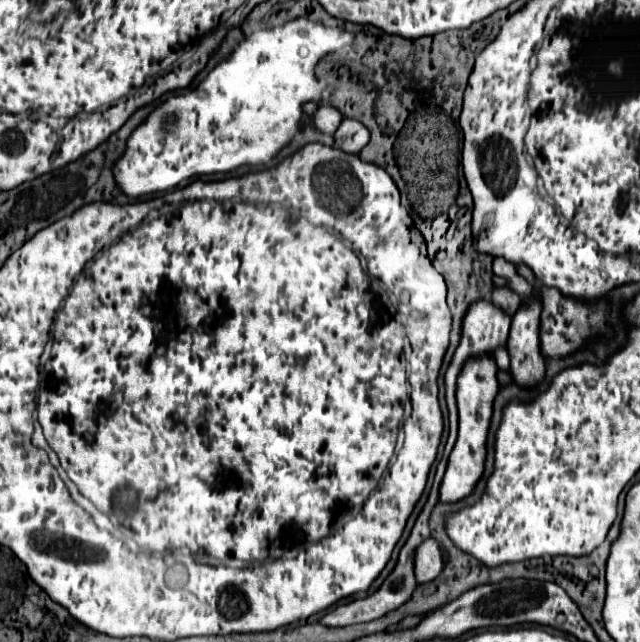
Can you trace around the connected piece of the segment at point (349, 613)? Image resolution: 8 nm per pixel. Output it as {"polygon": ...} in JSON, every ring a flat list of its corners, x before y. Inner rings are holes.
{"polygon":[[424,524,424,526,420,526,420,528,424,528,424,530,420,530,420,532,416,532,416,530,414,530,414,534,410,536,410,540,408,540,408,542,404,544,404,548,400,550,398,564,396,564,396,568,392,570,392,574,384,580,384,584,380,586,380,590,376,590,374,594,370,594,370,596,366,596,366,598,352,600,352,602,348,602,348,604,338,606,336,610,328,612,328,614,326,614,320,622,322,622,324,626,348,626,348,624,360,624,360,622,370,622,370,620,376,620,376,618,384,616,386,612,400,608,400,606,402,606,402,604,404,604,404,602,412,596,414,588,418,586,416,576,414,576,414,552,416,552,416,548,422,544,422,540,426,540,426,538,430,536,428,524]]}

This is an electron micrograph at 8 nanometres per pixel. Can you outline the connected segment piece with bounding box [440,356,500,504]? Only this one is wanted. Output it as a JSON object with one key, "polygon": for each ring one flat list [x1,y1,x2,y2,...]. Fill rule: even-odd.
{"polygon":[[490,356,468,360,460,372,458,378,458,412,460,412,460,430,456,446,450,454,446,476,440,486,440,502,454,504,462,498,468,498,478,484,478,480,484,474,484,460,486,460,486,438,490,430,490,418,492,418,492,406,494,398,500,390,500,384,496,380,496,362]]}

